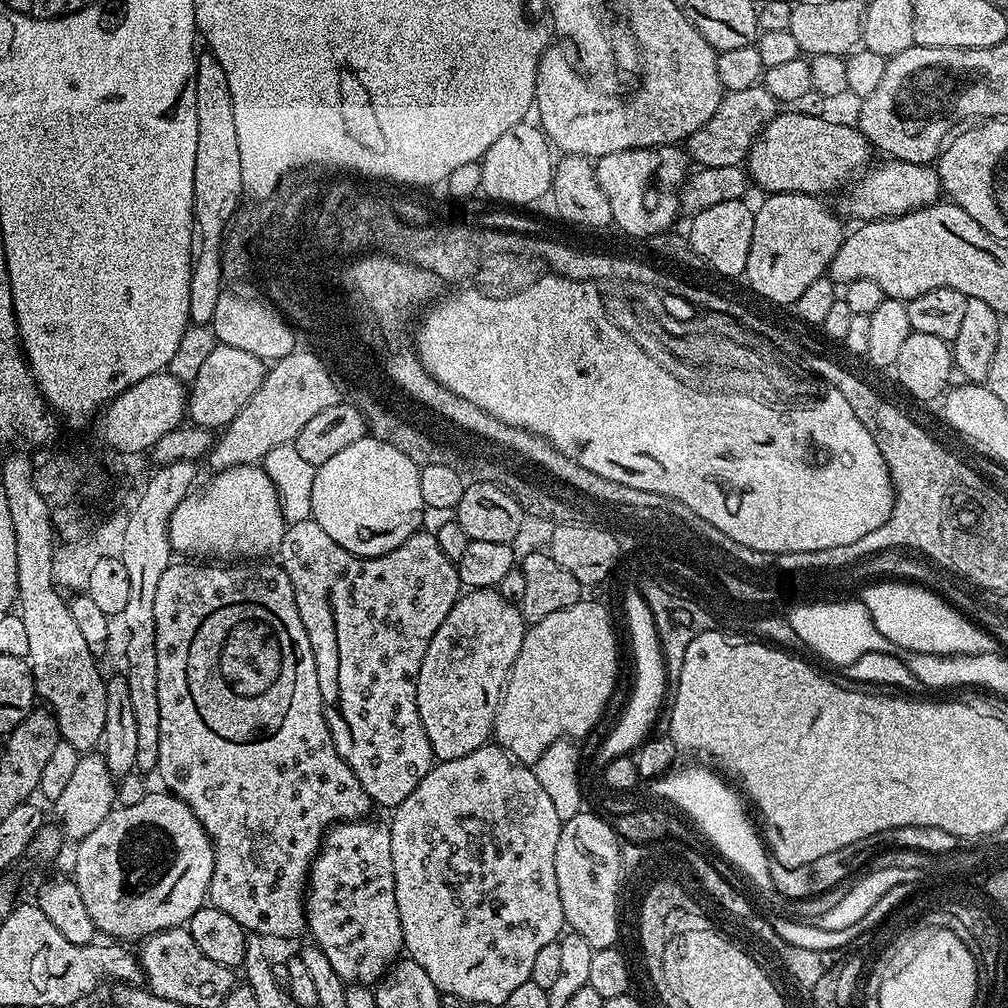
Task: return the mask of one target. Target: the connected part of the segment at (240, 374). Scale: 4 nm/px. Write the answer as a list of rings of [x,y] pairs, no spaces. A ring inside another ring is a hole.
[[[217,343],[216,348],[210,350],[206,363],[198,369],[198,378],[194,378],[188,388],[187,419],[203,428],[227,428],[242,406],[254,398],[254,390],[262,386],[265,371],[265,361],[259,360],[254,354],[246,354],[246,350]]]

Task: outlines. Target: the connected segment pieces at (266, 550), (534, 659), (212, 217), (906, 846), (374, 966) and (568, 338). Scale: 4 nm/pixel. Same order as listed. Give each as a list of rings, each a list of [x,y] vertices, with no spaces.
[[[239,464],[211,478],[200,493],[182,498],[170,514],[168,537],[173,553],[200,562],[256,562],[271,557],[271,552],[279,553],[286,521],[274,482],[263,467]]]
[[[581,598],[574,606],[566,606],[566,610],[558,610],[554,614],[546,614],[546,618],[542,618],[537,624],[531,625],[531,627],[525,631],[522,650],[518,650],[518,658],[514,662],[514,666],[508,675],[508,685],[504,687],[504,692],[500,695],[500,705],[496,711],[496,727],[494,729],[495,743],[505,749],[512,759],[529,766],[535,765],[536,760],[542,758],[544,751],[554,742],[586,735],[587,732],[599,722],[600,715],[605,715],[605,713],[608,712],[608,704],[611,701],[612,692],[617,688],[616,632],[612,629],[612,616],[598,601]]]
[[[204,50],[197,55],[196,74],[192,85],[194,86],[194,110],[198,110],[198,150],[194,154],[194,210],[192,211],[194,232],[198,237],[198,251],[195,253],[192,261],[192,273],[190,274],[190,314],[188,315],[188,319],[193,324],[211,325],[212,319],[214,318],[214,310],[218,307],[218,298],[224,295],[226,291],[226,277],[221,260],[225,233],[228,231],[229,225],[232,224],[233,216],[237,212],[237,209],[241,207],[242,200],[240,200],[240,196],[243,197],[245,191],[244,183],[242,182],[242,154],[238,151],[238,129],[236,123],[234,123],[234,101],[230,99],[230,86],[226,83],[226,70],[222,70],[222,62],[218,62],[218,58],[214,53]]]
[[[898,826],[894,830],[882,830],[862,842],[842,846],[816,859],[815,862],[806,862],[806,866],[782,866],[782,862],[769,859],[770,878],[774,882],[776,892],[785,896],[785,901],[810,898],[814,894],[822,894],[822,890],[831,890],[843,880],[852,880],[865,867],[863,864],[883,848],[901,848],[904,852],[925,852],[925,857],[931,858],[957,851],[958,838],[946,830],[938,830],[938,826]]]
[[[365,818],[332,825],[308,873],[306,928],[345,985],[376,986],[404,952],[402,918],[394,896],[388,824]]]
[[[544,280],[544,284],[536,284],[536,288],[524,292],[524,296],[516,296],[516,300],[480,300],[480,296],[451,295],[444,299],[426,318],[427,334],[418,354],[422,366],[435,380],[460,392],[461,398],[476,400],[476,405],[484,407],[486,414],[494,414],[502,422],[528,424],[536,438],[544,439],[555,451],[578,462],[578,466],[586,466],[586,470],[610,478],[610,482],[634,486],[634,490],[646,490],[652,496],[665,496],[670,502],[685,504],[698,514],[698,518],[706,518],[714,530],[724,528],[722,534],[726,534],[731,543],[740,543],[756,552],[764,548],[820,548],[820,544],[844,544],[844,540],[856,540],[856,536],[864,536],[868,528],[878,530],[878,526],[890,518],[896,490],[888,476],[884,476],[882,450],[876,442],[868,440],[868,432],[860,426],[858,414],[850,402],[840,400],[840,396],[830,394],[828,400],[816,404],[816,408],[789,410],[788,416],[784,416],[784,412],[772,412],[772,408],[752,404],[752,400],[744,400],[744,396],[699,396],[696,392],[688,392],[688,388],[676,384],[672,376],[664,376],[652,360],[644,360],[644,356],[640,356],[640,352],[636,352],[636,348],[632,348],[608,320],[604,320],[600,300],[596,300],[596,292],[592,292],[588,284]]]

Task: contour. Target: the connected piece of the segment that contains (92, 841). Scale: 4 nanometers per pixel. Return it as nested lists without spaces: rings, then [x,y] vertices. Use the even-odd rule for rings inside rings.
[[[167,790],[149,791],[142,802],[125,808],[116,806],[93,832],[75,845],[76,865],[71,875],[86,902],[90,918],[94,918],[97,933],[116,942],[143,941],[155,932],[187,925],[188,919],[208,900],[210,878],[214,874],[214,846],[202,822],[182,802]]]

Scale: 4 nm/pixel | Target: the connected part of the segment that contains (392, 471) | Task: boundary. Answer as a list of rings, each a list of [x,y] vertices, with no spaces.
[[[365,434],[361,440],[346,446],[346,450],[338,450],[338,454],[334,454],[334,458],[326,458],[326,462],[318,465],[316,477],[314,478],[314,494],[312,495],[312,514],[311,519],[318,522],[318,526],[322,526],[322,530],[326,530],[326,534],[330,534],[330,538],[334,538],[334,542],[338,542],[338,546],[342,546],[346,550],[350,550],[356,556],[381,556],[390,550],[394,550],[398,546],[402,546],[402,542],[406,542],[406,538],[410,538],[414,533],[421,531],[424,520],[425,506],[422,498],[422,482],[420,481],[421,467],[416,465],[406,457],[405,454],[395,449],[388,442],[380,441],[378,438]]]

